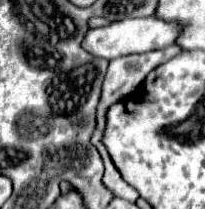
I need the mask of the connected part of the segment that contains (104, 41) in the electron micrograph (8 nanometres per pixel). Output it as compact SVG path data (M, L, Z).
M150 16L150 18L124 18L124 20L108 24L108 26L88 30L82 46L84 46L84 50L92 52L98 58L112 60L112 58L126 56L126 54L140 54L140 52L148 52L148 50L156 50L156 48L166 48L178 38L178 32L180 32L180 28L174 22L164 22L164 20L158 20L154 16Z

